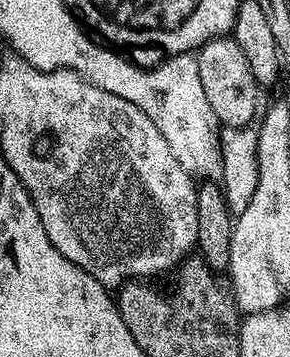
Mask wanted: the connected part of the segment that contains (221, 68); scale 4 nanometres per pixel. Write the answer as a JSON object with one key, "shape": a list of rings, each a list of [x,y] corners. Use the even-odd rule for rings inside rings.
{"shape":[[[224,36],[209,40],[204,46],[199,47],[195,59],[197,72],[201,72],[201,88],[205,88],[209,108],[213,108],[213,112],[218,116],[220,127],[250,127],[260,113],[261,87],[259,81],[253,76],[253,72],[249,72],[249,60],[245,60],[245,52],[241,52],[234,37]],[[255,113],[257,113],[256,118]]]}

